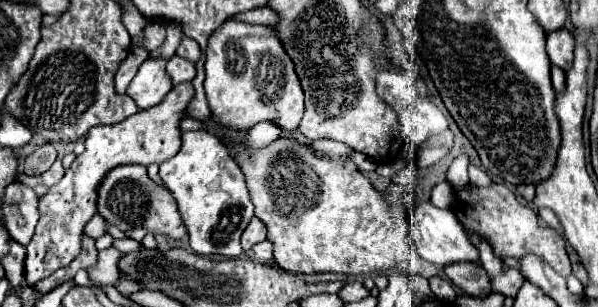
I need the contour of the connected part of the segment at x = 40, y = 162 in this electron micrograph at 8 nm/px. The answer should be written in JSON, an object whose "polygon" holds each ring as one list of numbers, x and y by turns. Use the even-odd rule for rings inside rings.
{"polygon":[[53,144,37,146,35,152,25,158,25,174,27,176,41,176,45,170,51,168,55,158,57,158,57,150,53,148]]}

